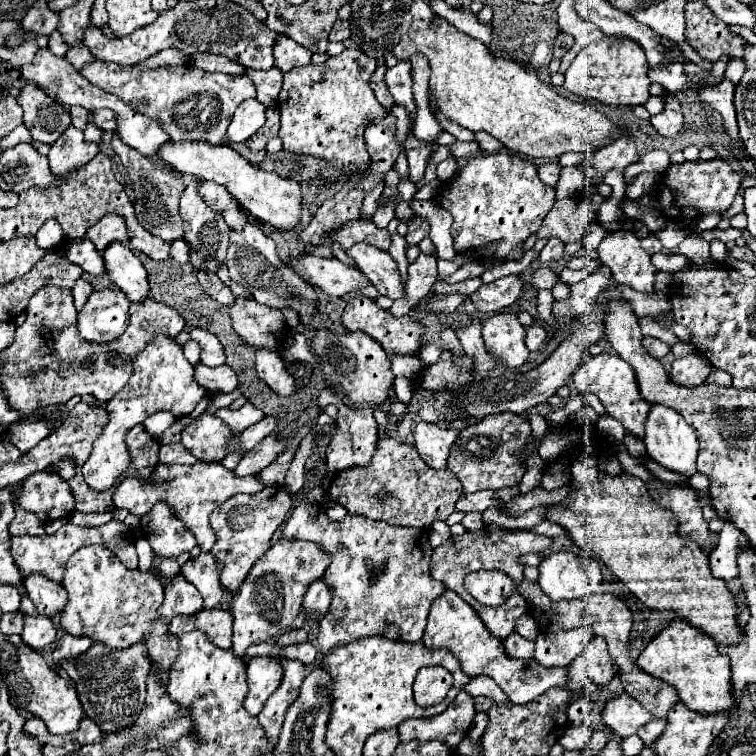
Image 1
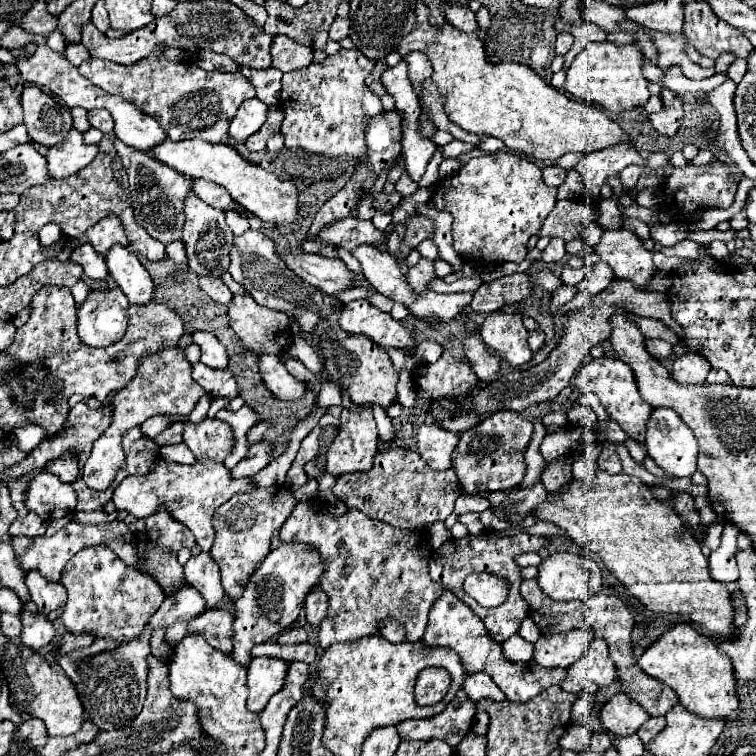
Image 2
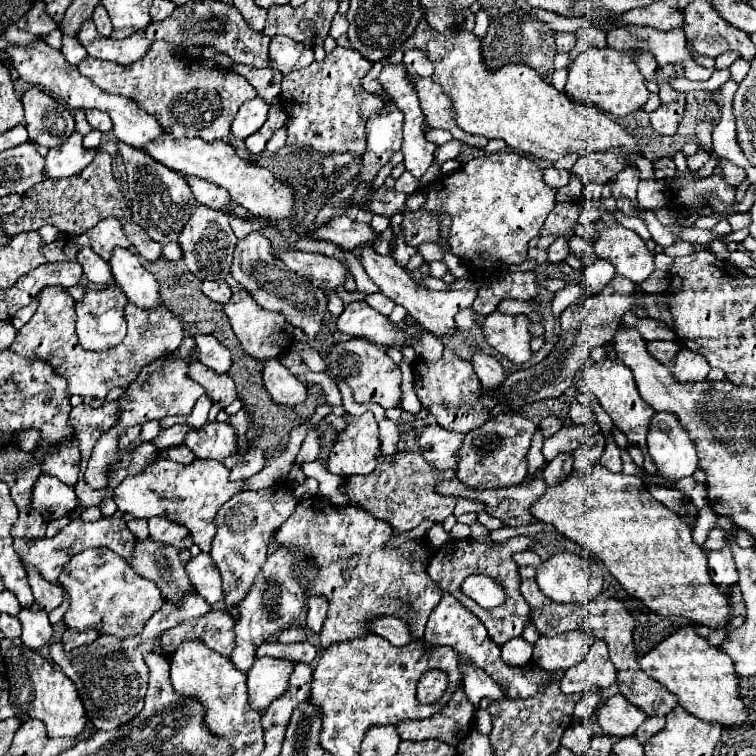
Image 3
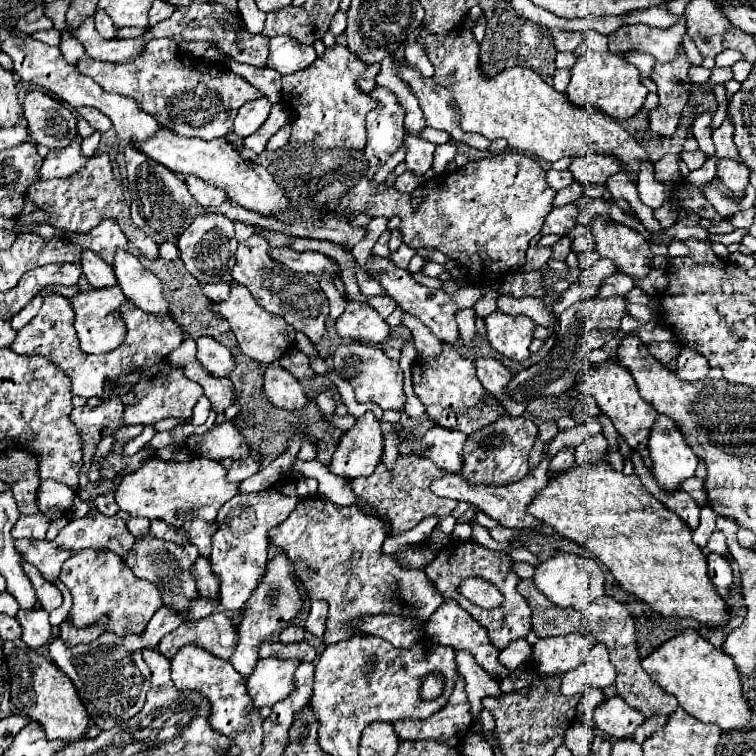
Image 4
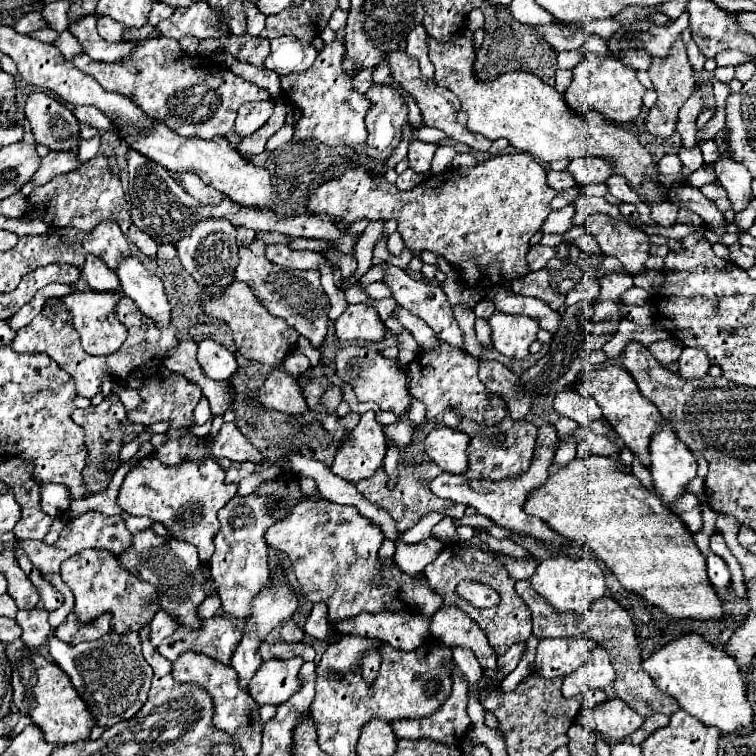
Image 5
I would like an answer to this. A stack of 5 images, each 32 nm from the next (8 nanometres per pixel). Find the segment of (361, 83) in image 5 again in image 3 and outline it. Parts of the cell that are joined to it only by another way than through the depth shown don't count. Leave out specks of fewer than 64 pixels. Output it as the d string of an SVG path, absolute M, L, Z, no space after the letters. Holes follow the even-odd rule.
M382 62L380 64L372 64L372 68L368 70L368 74L362 78L362 88L366 92L378 92L382 86L378 84L378 76L380 76L380 70L382 70Z

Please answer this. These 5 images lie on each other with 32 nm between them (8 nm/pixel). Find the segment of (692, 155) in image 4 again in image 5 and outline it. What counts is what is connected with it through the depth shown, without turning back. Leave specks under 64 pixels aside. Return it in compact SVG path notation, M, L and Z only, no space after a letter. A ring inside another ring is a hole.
M680 148L680 152L678 152L678 158L682 160L682 164L686 166L686 168L690 168L692 172L694 170L698 170L698 168L702 168L702 152L700 150L696 150L696 148Z

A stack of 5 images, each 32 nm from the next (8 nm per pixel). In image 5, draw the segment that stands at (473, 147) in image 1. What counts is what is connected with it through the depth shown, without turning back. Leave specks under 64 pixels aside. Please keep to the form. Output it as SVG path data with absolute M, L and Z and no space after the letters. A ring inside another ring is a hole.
M438 146L436 154L434 154L434 160L432 160L430 172L432 174L442 174L444 170L450 168L452 158L454 158L454 148L452 146Z

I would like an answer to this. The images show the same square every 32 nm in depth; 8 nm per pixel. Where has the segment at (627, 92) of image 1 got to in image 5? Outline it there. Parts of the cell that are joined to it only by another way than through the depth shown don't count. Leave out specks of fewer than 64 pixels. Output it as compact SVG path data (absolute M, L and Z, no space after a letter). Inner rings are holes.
M588 54L576 68L574 78L568 90L564 92L564 100L570 112L574 114L602 114L606 120L614 124L632 122L638 118L642 110L642 96L646 88L638 82L636 70L624 66L616 56L600 56L600 54Z

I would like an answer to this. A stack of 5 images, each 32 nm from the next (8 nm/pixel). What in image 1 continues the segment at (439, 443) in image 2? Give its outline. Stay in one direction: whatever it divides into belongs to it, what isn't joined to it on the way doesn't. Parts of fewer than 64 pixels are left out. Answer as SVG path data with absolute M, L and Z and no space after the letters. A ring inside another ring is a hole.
M418 422L414 428L414 444L422 460L436 470L444 470L448 464L450 450L458 440L460 432L452 432L450 428L440 428L438 424Z

